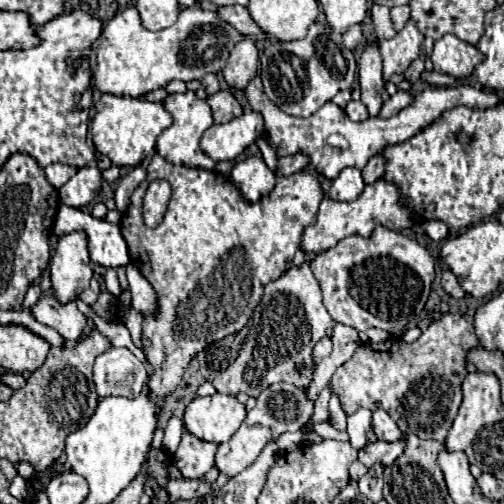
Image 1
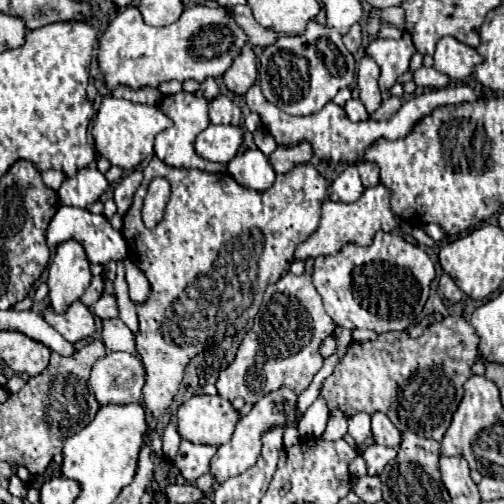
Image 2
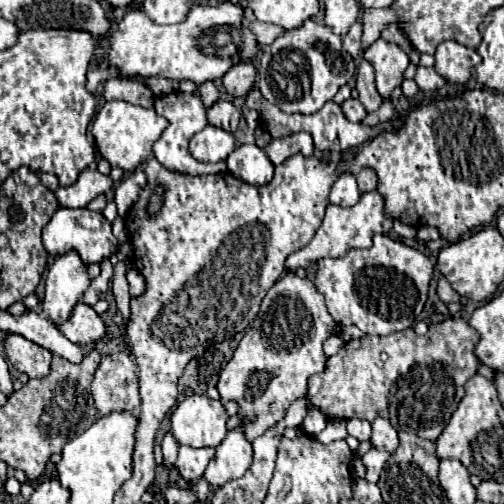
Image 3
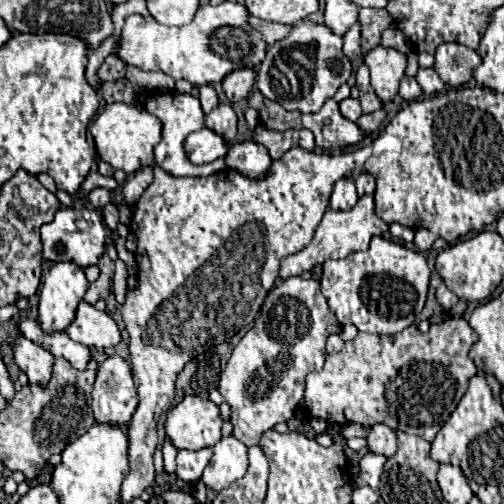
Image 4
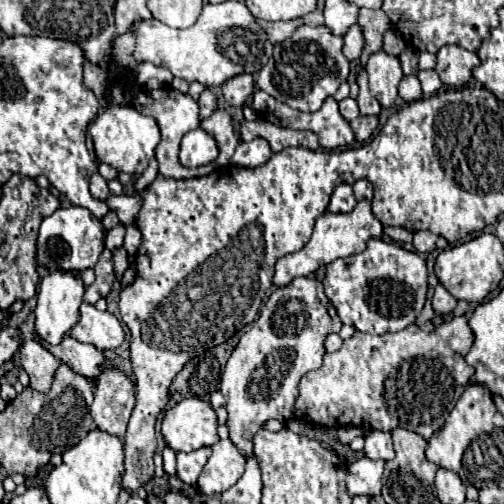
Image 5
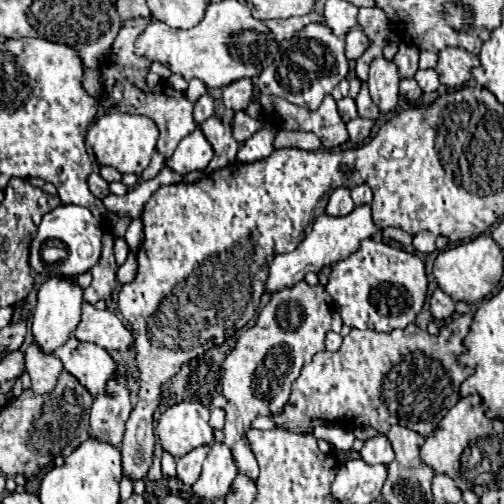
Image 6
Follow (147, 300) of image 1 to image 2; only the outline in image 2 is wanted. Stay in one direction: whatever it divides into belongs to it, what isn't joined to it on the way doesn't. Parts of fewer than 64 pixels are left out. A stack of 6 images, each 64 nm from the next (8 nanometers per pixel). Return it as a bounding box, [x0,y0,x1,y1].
[124,258,150,304]

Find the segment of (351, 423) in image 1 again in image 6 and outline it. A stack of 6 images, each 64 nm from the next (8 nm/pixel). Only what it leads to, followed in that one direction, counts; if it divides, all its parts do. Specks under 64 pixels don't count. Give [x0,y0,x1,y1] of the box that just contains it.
[314,426,354,452]

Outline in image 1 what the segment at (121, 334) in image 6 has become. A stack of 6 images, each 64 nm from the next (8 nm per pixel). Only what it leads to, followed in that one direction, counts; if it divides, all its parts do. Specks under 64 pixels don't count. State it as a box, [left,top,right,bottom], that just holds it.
[30,294,88,342]

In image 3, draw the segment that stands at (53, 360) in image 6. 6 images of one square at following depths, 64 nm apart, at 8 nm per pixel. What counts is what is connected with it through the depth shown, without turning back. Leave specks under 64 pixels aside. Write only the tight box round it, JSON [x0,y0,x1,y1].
[6,334,52,378]

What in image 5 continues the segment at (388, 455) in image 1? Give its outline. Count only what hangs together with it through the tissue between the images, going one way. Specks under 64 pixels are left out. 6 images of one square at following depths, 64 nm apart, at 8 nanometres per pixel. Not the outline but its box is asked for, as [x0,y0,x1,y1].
[346,458,382,498]

